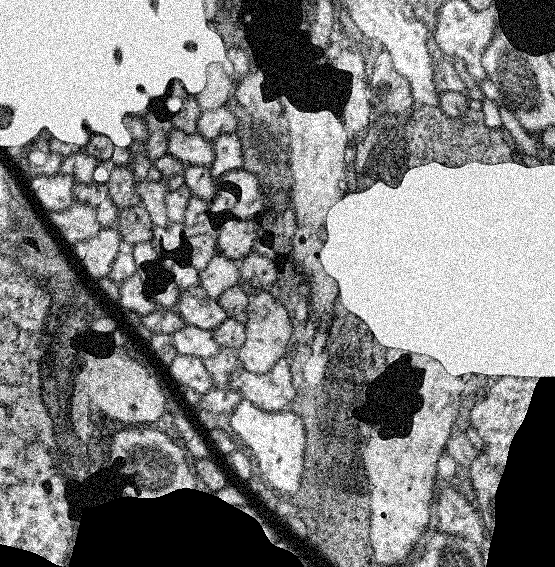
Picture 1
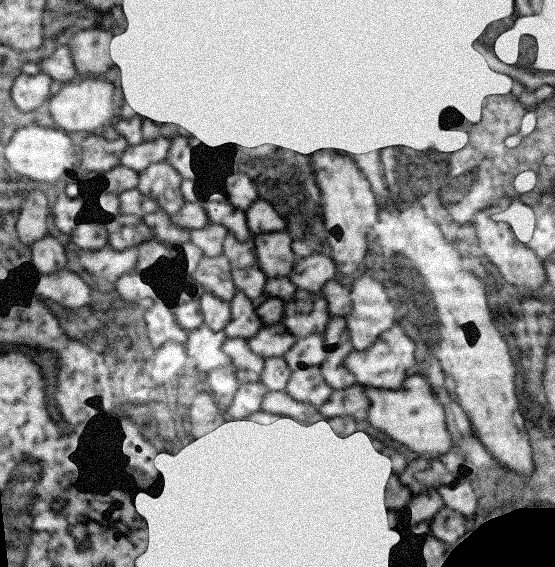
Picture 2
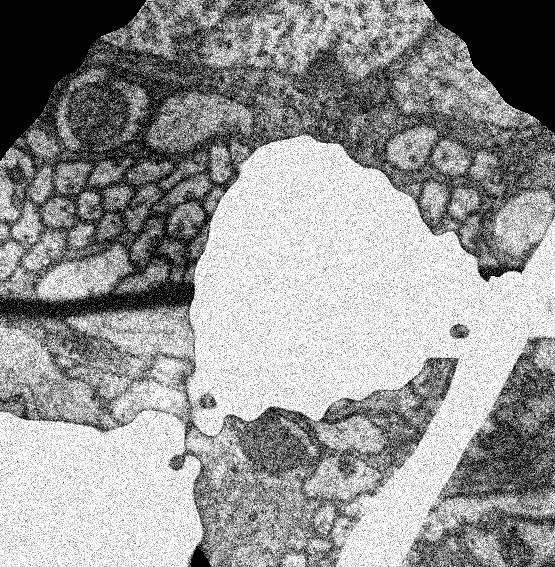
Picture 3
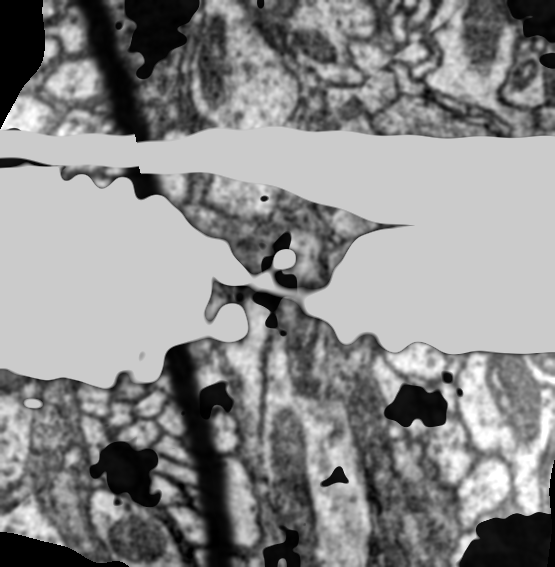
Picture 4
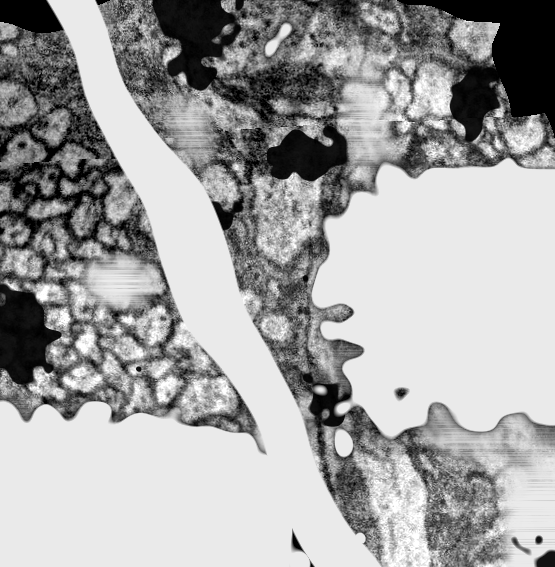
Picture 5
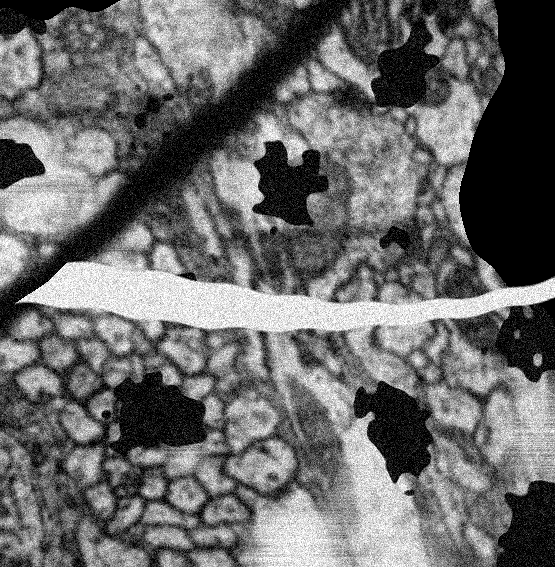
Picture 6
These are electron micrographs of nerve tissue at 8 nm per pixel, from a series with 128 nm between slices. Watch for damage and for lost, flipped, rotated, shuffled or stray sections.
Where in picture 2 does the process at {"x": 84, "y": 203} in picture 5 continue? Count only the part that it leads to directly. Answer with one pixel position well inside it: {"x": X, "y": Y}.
{"x": 181, "y": 157}

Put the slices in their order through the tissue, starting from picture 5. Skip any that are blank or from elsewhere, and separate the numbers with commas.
5, 4, 6, 2, 3, 1

